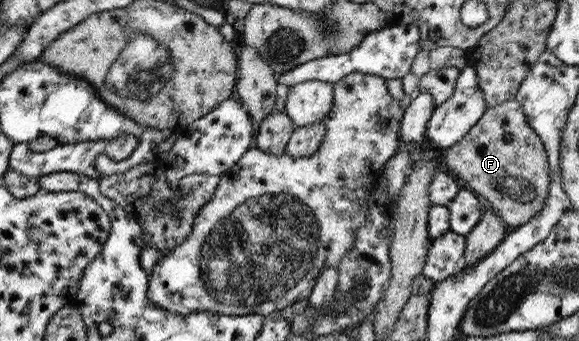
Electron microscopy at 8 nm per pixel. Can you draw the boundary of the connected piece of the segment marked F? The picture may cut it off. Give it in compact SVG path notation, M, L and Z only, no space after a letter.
M515 98L487 108L467 135L447 148L445 161L456 179L463 180L466 189L497 211L510 229L527 224L545 206L552 174L548 155Z

